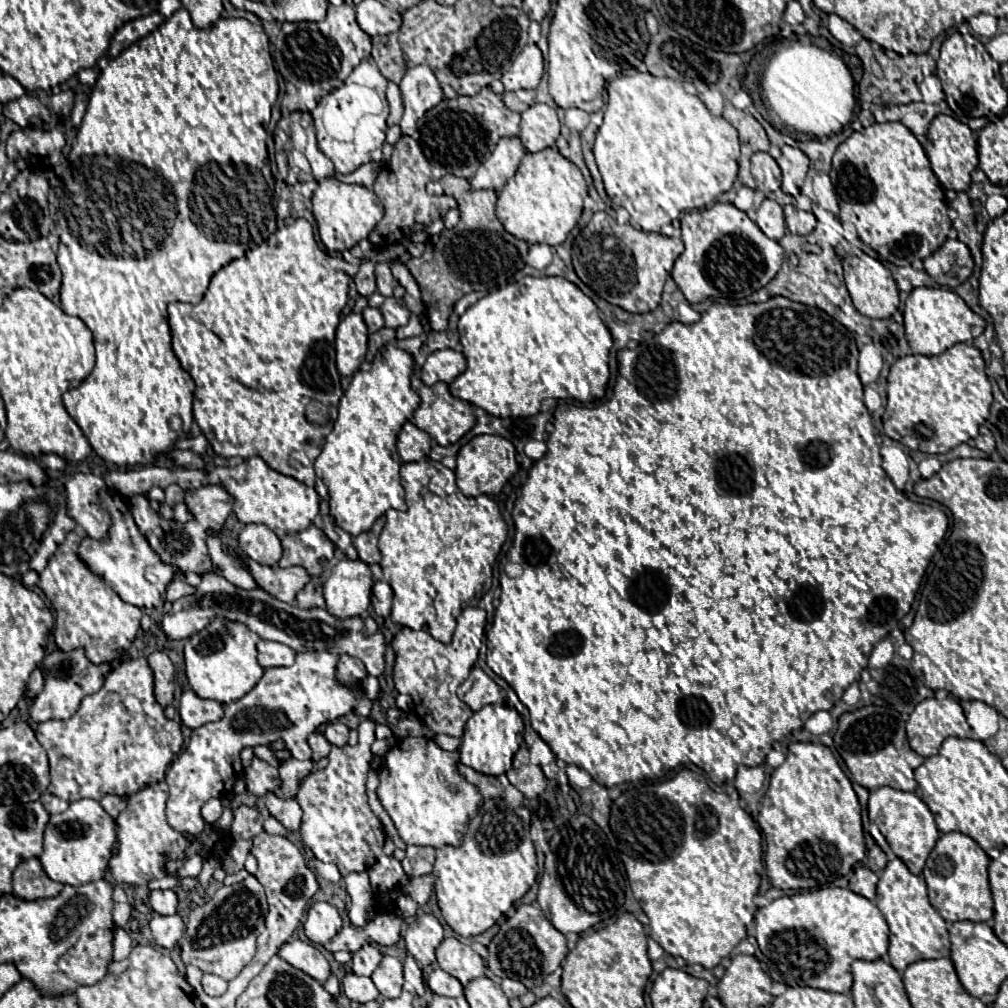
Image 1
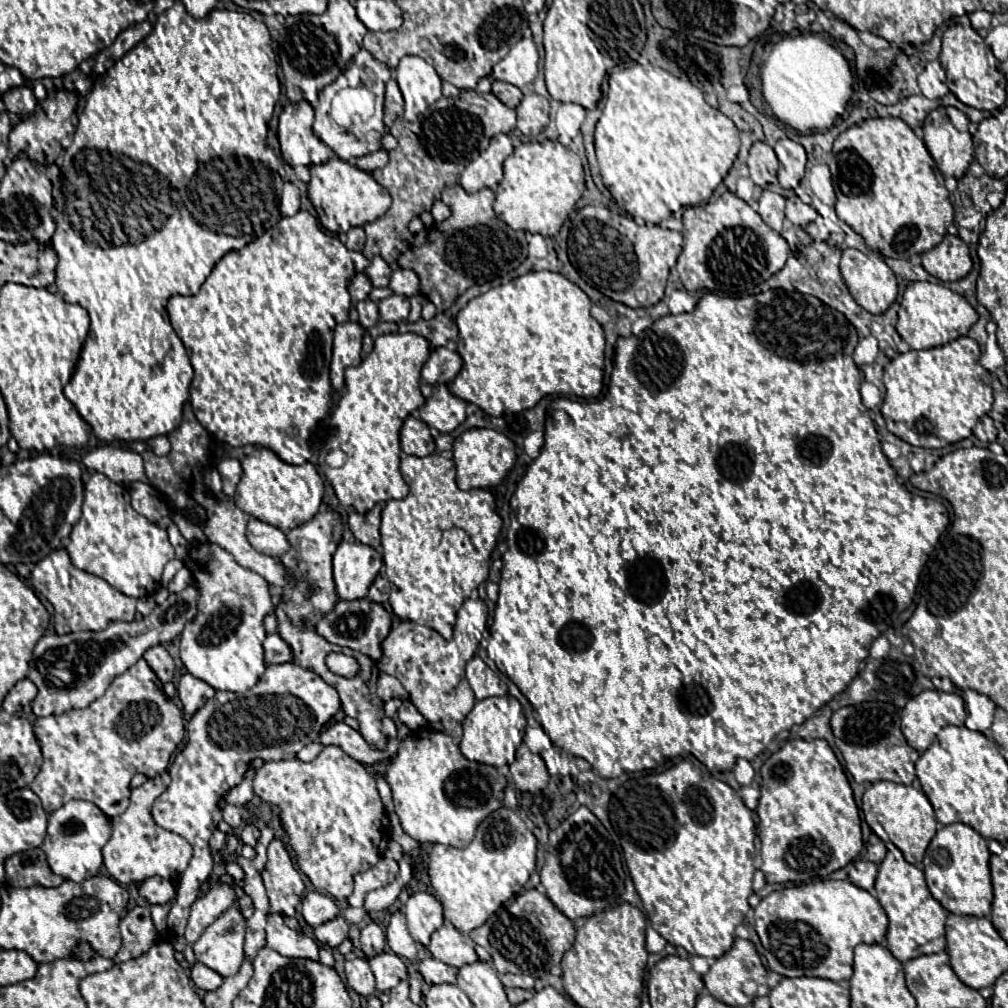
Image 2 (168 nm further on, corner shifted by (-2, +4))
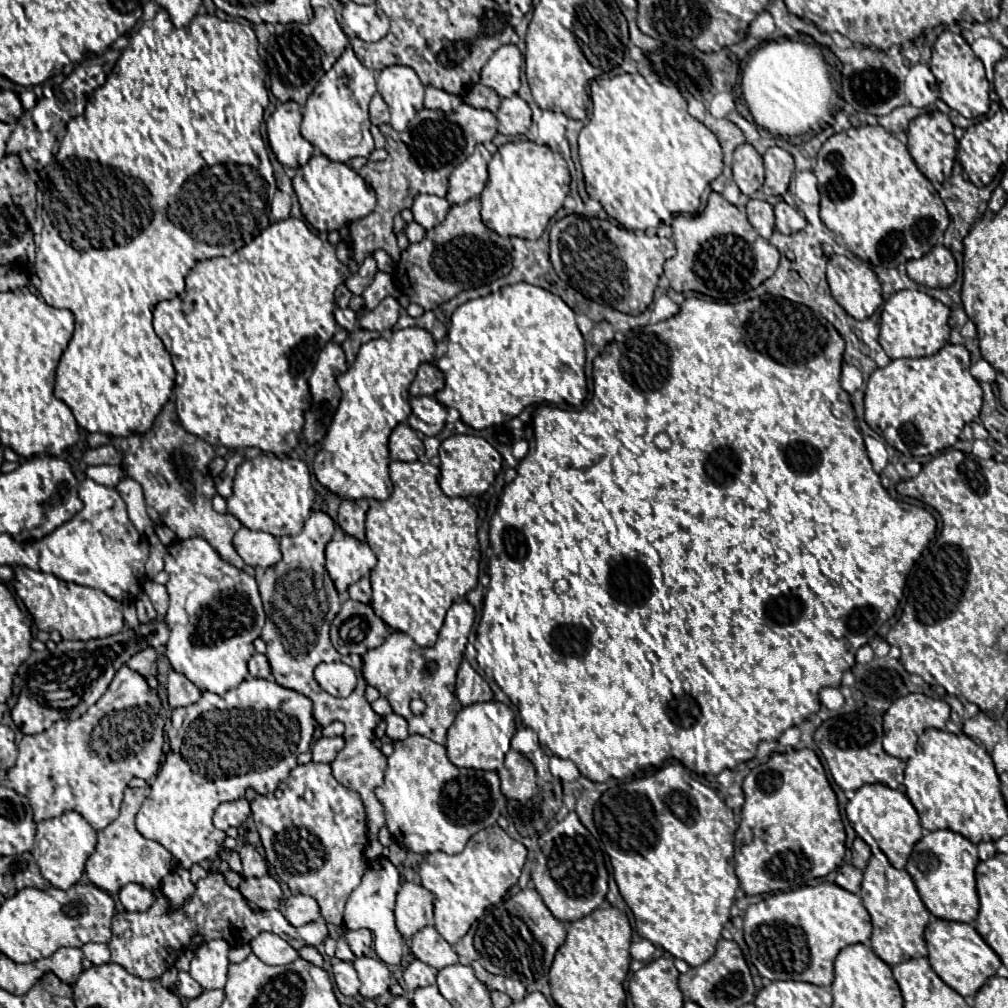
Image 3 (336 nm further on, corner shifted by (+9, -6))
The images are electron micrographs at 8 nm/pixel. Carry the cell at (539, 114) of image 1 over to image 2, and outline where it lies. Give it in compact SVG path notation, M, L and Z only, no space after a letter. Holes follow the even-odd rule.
M537 93L523 95L517 111L517 129L523 135L537 135L549 125L549 101Z

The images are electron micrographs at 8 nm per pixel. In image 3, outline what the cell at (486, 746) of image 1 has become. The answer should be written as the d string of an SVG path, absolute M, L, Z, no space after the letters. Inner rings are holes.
M500 701L474 703L464 707L452 727L448 729L448 759L456 767L482 769L482 771L498 771L504 766L504 759L510 749L510 739L516 731L514 713Z

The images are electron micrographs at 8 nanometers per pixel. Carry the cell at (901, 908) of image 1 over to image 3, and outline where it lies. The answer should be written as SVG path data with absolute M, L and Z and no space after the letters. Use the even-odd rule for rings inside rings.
M874 841L870 843L870 847L872 847L872 857L864 871L860 897L872 917L872 925L874 925L872 949L874 949L874 953L890 967L894 967L902 961L908 961L908 959L928 957L924 929L930 921L930 911L924 907L908 871L894 869Z

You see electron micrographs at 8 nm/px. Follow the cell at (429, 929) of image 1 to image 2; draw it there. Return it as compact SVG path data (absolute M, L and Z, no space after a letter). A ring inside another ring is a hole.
M415 891L405 903L405 917L411 937L421 945L429 945L431 933L443 925L443 905L431 893Z

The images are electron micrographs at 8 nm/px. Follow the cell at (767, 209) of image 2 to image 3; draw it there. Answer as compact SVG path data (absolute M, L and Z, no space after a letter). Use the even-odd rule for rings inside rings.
M750 199L746 205L748 211L748 221L750 225L764 237L770 239L772 231L774 231L774 211L772 205L768 201L758 201L758 199Z

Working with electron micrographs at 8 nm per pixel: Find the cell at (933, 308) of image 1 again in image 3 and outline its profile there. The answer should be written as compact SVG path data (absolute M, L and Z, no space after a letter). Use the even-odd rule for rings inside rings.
M920 290L896 291L882 309L880 323L880 345L890 359L902 357L926 357L942 349L950 339L950 309L938 299Z

